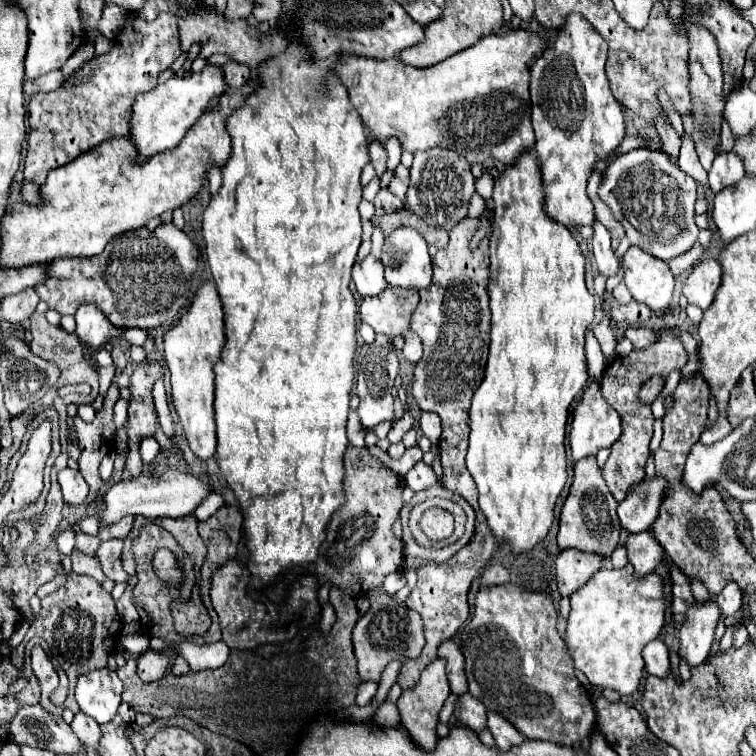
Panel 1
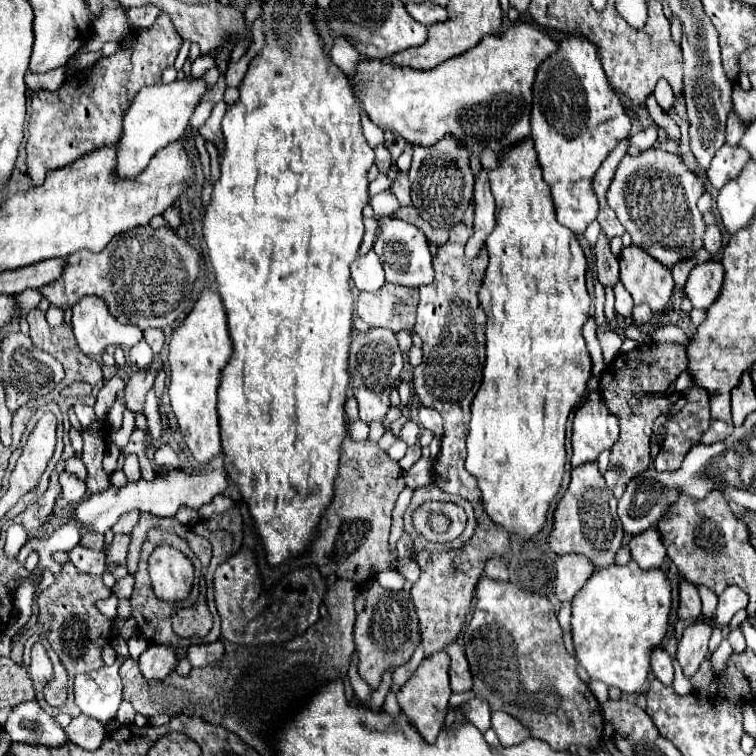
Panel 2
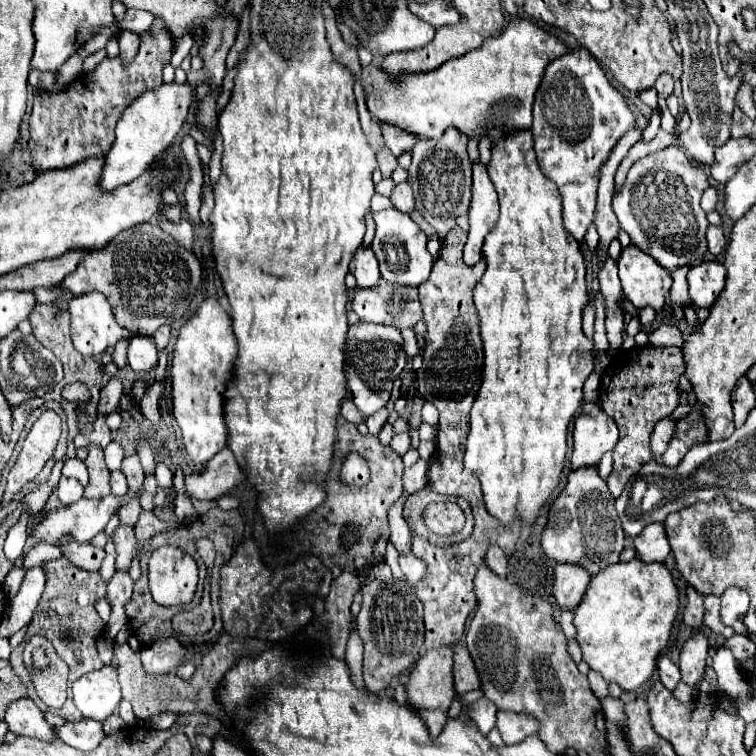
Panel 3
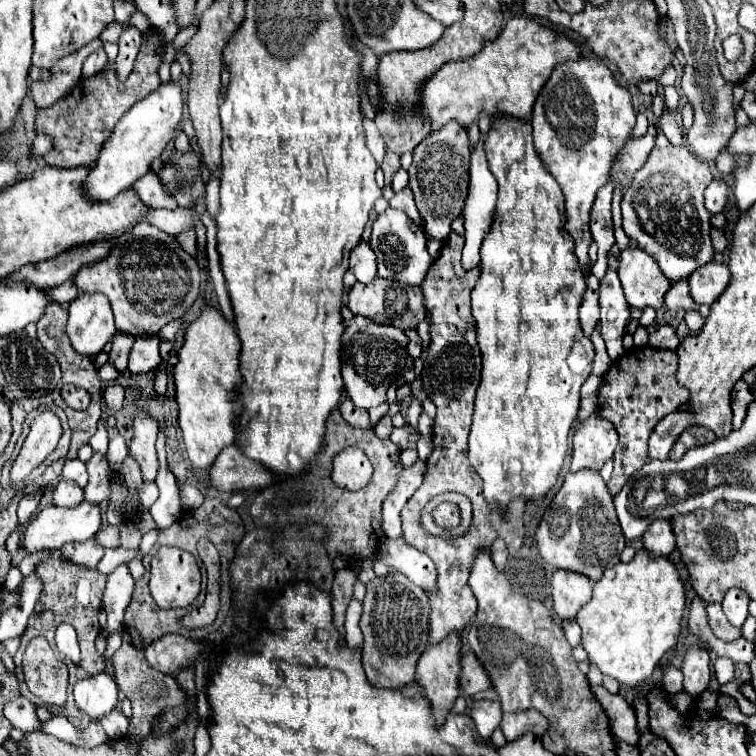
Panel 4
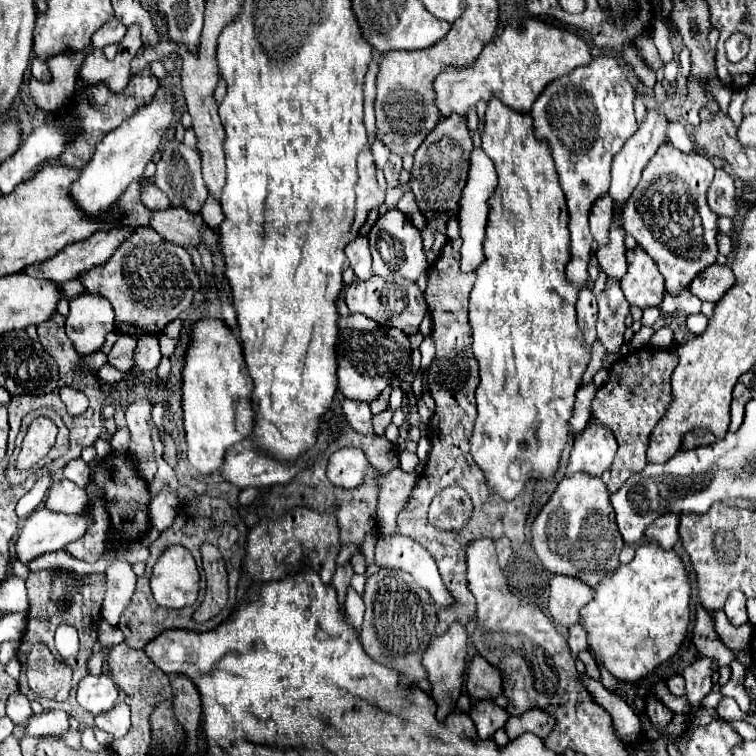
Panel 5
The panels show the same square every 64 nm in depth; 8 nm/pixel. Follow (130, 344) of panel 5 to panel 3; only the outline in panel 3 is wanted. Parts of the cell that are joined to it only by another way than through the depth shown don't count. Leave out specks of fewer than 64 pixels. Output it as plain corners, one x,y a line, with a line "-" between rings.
118,342
118,344
114,346
112,360
114,360
114,364
116,364
119,369
123,368
127,362
127,350
128,342

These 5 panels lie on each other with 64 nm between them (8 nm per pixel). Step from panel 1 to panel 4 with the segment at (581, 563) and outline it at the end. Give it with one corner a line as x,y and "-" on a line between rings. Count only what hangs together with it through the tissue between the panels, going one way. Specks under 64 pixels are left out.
570,570
554,572
552,598
554,598
554,612
560,620
576,618
576,612
590,600
590,596
592,596
592,582
588,576

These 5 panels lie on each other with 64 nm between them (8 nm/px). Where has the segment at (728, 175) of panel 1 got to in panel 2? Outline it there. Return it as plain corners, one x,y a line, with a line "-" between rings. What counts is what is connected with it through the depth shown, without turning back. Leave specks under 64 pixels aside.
724,144
716,152
710,168
706,170
706,176
708,176
710,184
720,190
726,182
730,182
736,176
740,176
740,172
746,166
746,162
748,162
748,152
740,152
738,146
736,148
728,148
728,144

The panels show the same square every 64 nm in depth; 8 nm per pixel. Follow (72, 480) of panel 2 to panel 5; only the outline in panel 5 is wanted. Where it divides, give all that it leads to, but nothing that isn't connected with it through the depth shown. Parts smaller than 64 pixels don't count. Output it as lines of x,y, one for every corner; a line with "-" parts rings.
58,480
52,484
50,494
46,498
46,508
56,510
56,512
82,512
86,508
88,496
82,488
78,488
74,482
70,480

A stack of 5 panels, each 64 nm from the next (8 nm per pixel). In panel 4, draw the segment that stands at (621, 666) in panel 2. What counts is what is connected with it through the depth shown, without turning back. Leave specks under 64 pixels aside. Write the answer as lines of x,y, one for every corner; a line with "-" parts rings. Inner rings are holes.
654,520
644,536
642,536
642,548
652,556
666,556
676,547
674,536
672,536
672,526
670,520
-
640,550
630,562
618,562
608,568
594,584
592,598
576,614
576,622
582,628
582,648
604,676
612,676
624,686
642,684
652,676
660,658
674,648
684,606
686,594
674,564
668,558
650,560

